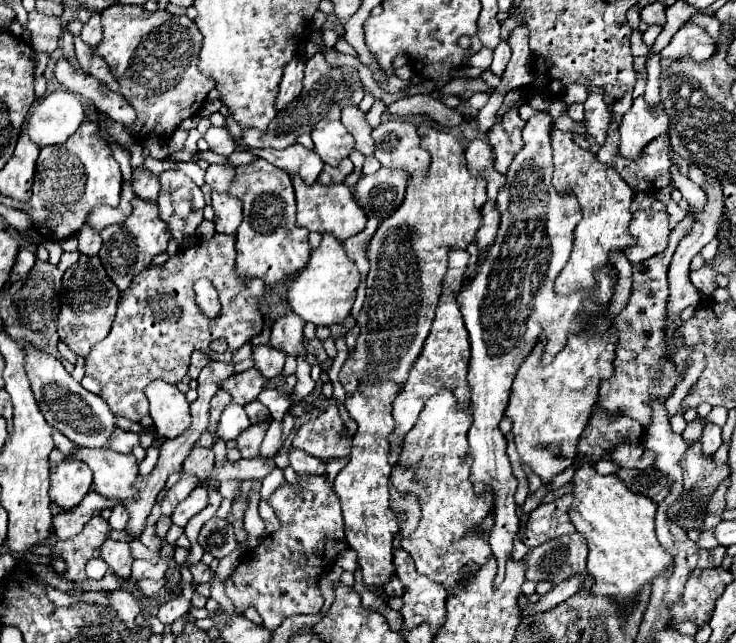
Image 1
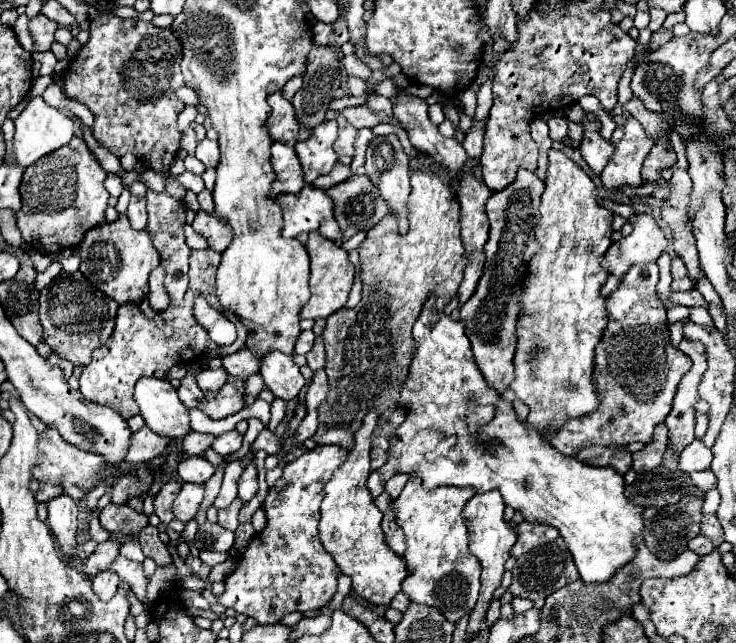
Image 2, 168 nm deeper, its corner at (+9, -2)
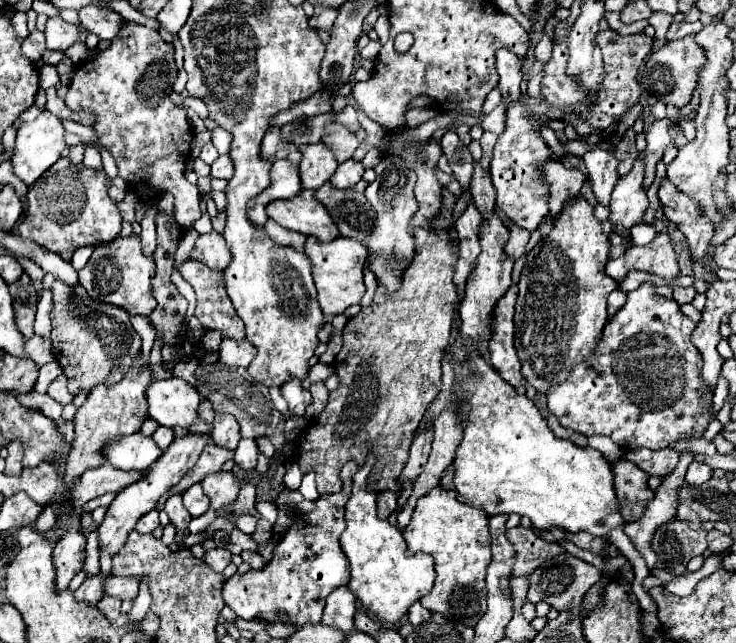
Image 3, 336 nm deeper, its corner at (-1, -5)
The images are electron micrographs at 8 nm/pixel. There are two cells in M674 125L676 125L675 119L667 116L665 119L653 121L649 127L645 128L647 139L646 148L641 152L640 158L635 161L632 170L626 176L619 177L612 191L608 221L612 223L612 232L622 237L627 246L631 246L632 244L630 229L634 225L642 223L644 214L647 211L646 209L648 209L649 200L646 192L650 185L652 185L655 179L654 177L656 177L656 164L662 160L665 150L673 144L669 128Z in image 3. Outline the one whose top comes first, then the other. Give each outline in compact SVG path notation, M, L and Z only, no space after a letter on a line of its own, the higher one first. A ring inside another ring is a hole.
M659 119L645 128L647 139L646 148L641 152L640 158L643 161L644 179L642 188L647 192L656 177L656 164L662 160L665 150L673 144L669 128L676 125L675 119Z
M639 158L626 176L619 177L609 203L608 221L612 223L612 232L622 237L627 246L632 244L630 229L642 223L649 206L647 193L642 188L643 179L643 161Z

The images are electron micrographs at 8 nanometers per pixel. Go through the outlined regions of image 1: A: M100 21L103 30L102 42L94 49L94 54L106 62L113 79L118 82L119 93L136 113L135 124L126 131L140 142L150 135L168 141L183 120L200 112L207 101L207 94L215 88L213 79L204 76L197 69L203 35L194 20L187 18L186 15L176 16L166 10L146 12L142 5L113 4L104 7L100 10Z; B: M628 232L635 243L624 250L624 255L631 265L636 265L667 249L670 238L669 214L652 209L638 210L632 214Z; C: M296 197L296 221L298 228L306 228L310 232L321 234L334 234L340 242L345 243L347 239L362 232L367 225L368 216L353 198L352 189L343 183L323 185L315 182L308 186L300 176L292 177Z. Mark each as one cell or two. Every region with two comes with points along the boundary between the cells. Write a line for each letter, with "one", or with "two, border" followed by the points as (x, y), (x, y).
A: one
B: one
C: one

